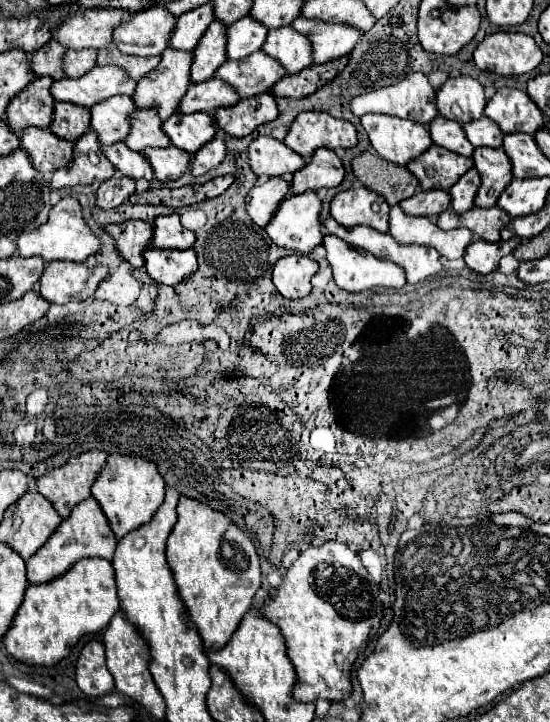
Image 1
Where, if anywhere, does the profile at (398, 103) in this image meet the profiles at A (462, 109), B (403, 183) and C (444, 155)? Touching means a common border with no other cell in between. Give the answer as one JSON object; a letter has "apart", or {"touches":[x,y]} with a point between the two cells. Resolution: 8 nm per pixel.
{"A":{"touches":[435,102]},"B":"apart","C":"apart"}

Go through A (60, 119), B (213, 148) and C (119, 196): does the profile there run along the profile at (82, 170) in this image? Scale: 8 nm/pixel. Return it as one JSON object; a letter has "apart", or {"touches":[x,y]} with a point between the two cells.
{"A":{"touches":[81,135]},"B":"apart","C":{"touches":[108,178]}}

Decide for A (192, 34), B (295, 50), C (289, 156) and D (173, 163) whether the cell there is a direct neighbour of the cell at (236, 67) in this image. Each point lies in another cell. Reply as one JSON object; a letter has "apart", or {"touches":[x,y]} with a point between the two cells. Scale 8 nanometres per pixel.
{"A":"apart","B":{"touches":[276,60]},"C":"apart","D":"apart"}

